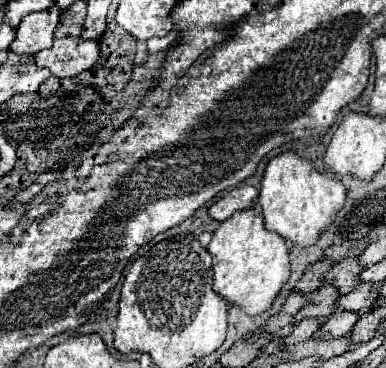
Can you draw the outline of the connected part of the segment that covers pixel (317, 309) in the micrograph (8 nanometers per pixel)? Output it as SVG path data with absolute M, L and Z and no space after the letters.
M324 283L320 289L308 295L308 305L296 313L296 321L304 317L330 317L334 313L334 301L338 299L338 291L334 285Z

